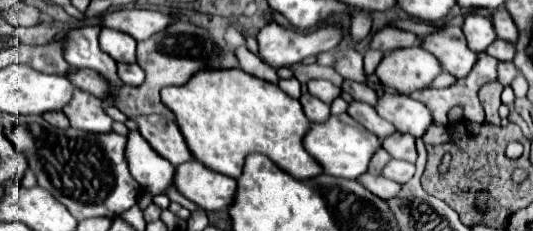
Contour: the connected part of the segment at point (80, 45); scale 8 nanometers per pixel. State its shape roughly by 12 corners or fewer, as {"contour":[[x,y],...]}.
{"contour":[[99,26],[69,30],[63,54],[71,68],[103,74],[117,96],[117,62],[99,48]]}

